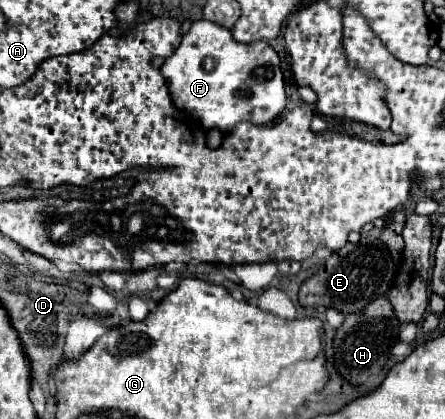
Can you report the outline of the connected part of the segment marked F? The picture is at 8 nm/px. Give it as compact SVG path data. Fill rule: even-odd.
M197 20L191 24L191 28L183 36L179 48L161 66L161 74L165 78L173 104L179 110L193 114L205 130L217 128L221 132L227 132L237 122L269 124L285 108L285 82L283 82L281 68L279 68L277 52L267 42L241 44L233 38L231 30L219 26L211 20Z

